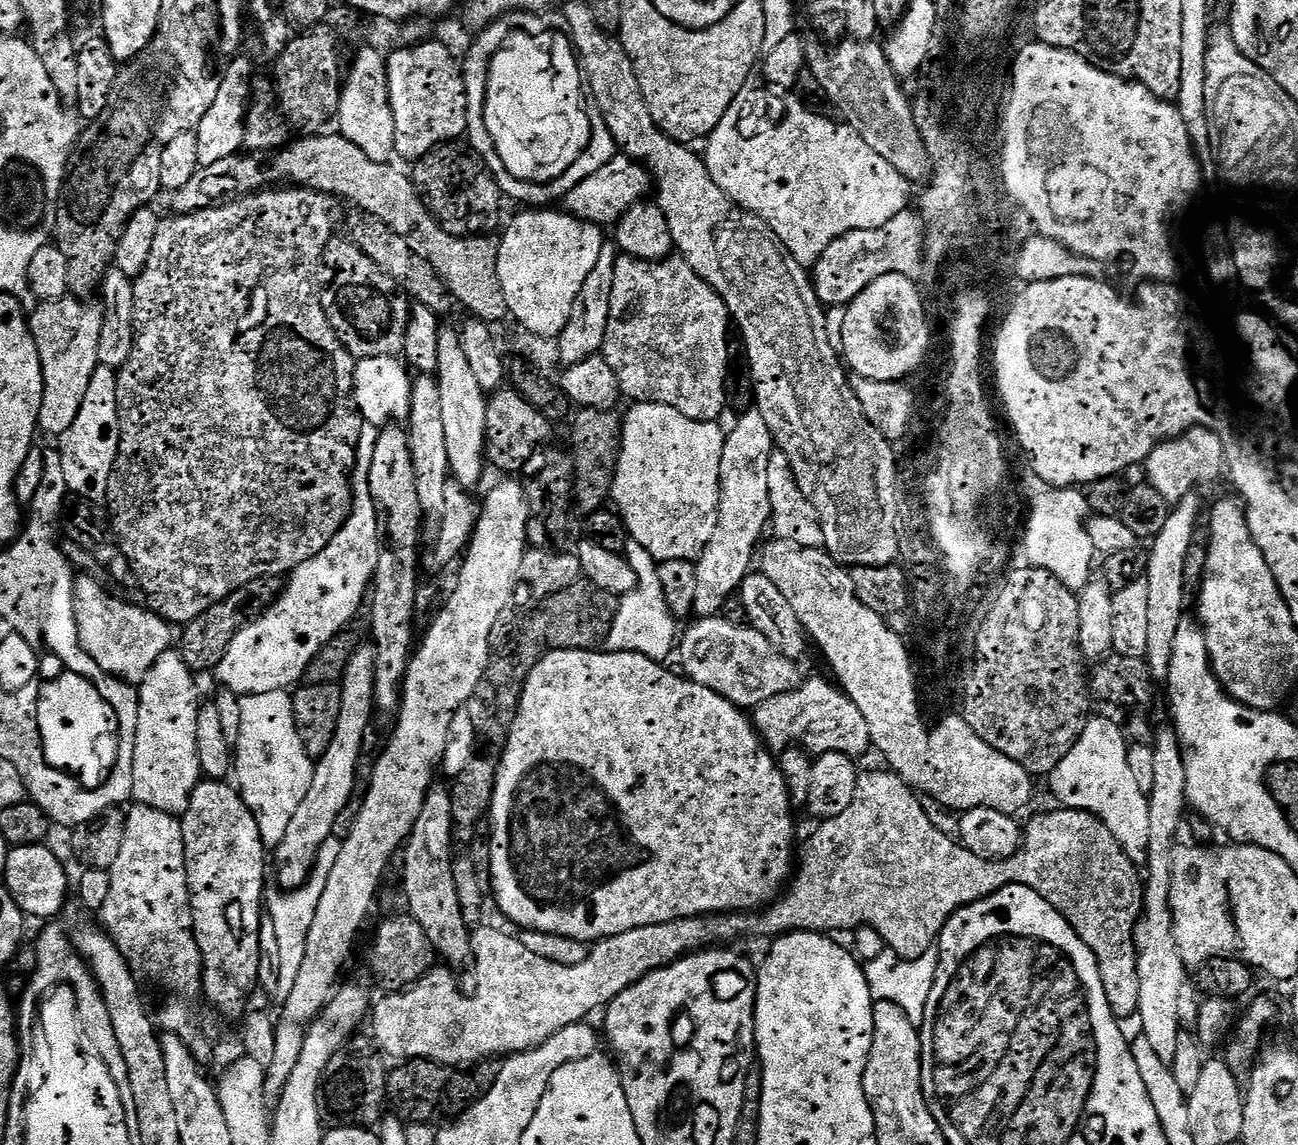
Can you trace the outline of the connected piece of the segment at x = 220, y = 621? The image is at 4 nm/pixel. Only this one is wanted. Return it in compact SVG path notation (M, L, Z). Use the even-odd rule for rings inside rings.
M276 578L252 580L243 588L237 588L235 592L230 593L225 600L219 600L217 604L195 616L191 622L183 625L181 632L184 633L181 636L179 633L178 651L180 657L193 670L199 670L199 668L211 669L227 650L228 643L230 643L236 632L257 614L264 612L276 600L281 588L281 581Z

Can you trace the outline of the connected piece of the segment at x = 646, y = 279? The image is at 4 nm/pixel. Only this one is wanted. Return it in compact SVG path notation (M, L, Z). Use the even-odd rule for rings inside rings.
M669 254L655 262L621 255L612 270L610 314L606 322L602 355L618 378L621 393L629 396L632 402L665 404L678 410L678 414L686 414L686 418L719 421L726 405L724 383L730 375L730 317L724 299L679 254Z

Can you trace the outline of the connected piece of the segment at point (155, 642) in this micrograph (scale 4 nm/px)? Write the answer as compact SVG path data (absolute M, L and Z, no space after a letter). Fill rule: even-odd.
M81 575L72 589L72 606L76 611L76 626L80 645L94 658L94 662L110 676L136 684L152 669L163 652L174 644L173 627L156 612L116 596L111 596L103 583Z

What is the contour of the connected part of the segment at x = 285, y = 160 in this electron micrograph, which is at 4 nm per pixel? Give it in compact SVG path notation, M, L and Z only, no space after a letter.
M306 135L310 136L304 136L301 140L293 139L267 158L260 154L237 154L197 167L194 178L190 178L186 186L167 193L167 211L185 216L199 208L211 208L225 198L239 198L269 186L287 184L327 192L333 198L341 196L342 199L357 204L355 207L359 211L368 212L374 218L386 222L394 234L406 238L410 250L426 258L436 273L451 284L448 294L453 301L457 305L461 304L475 319L496 326L503 316L509 315L496 277L497 245L493 241L491 244L487 235L451 236L428 211L407 171L399 172L392 168L391 163L379 164L366 158L366 154L362 154L354 142L342 135Z

